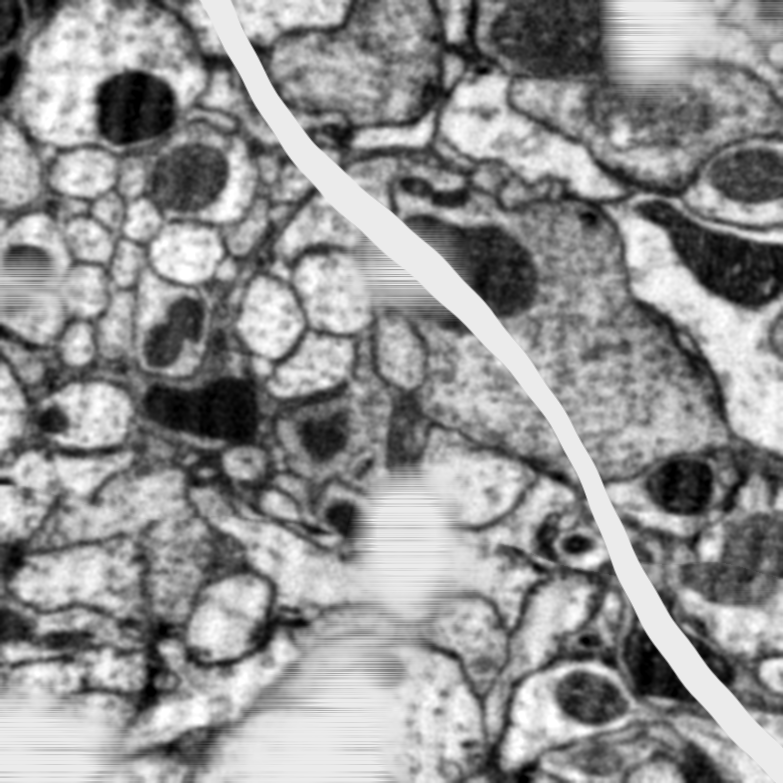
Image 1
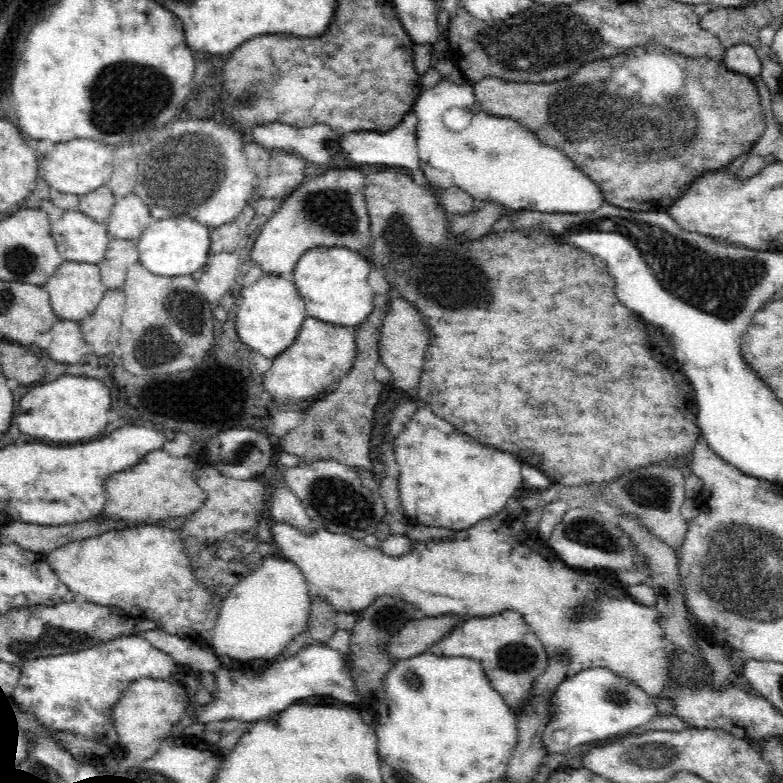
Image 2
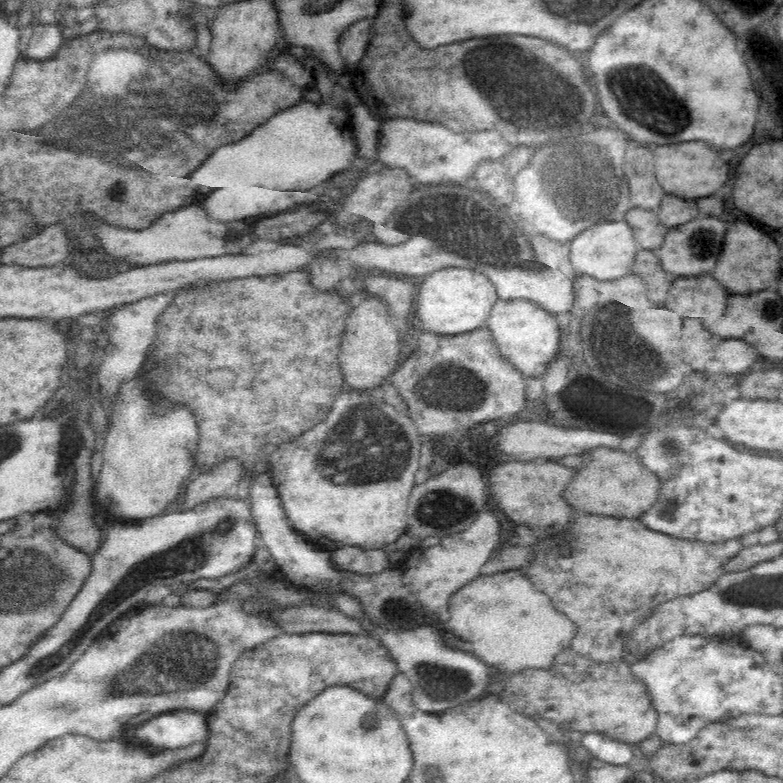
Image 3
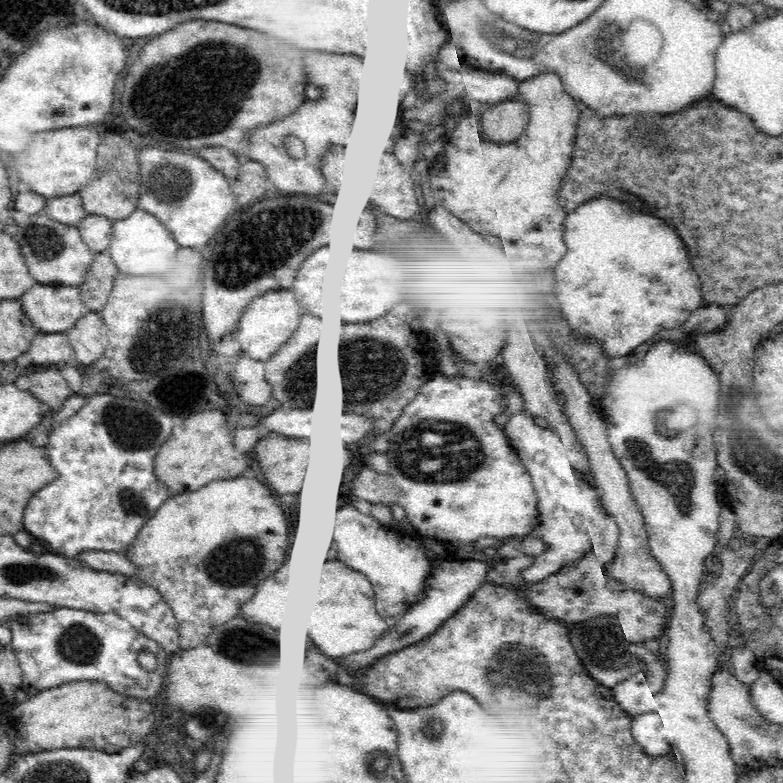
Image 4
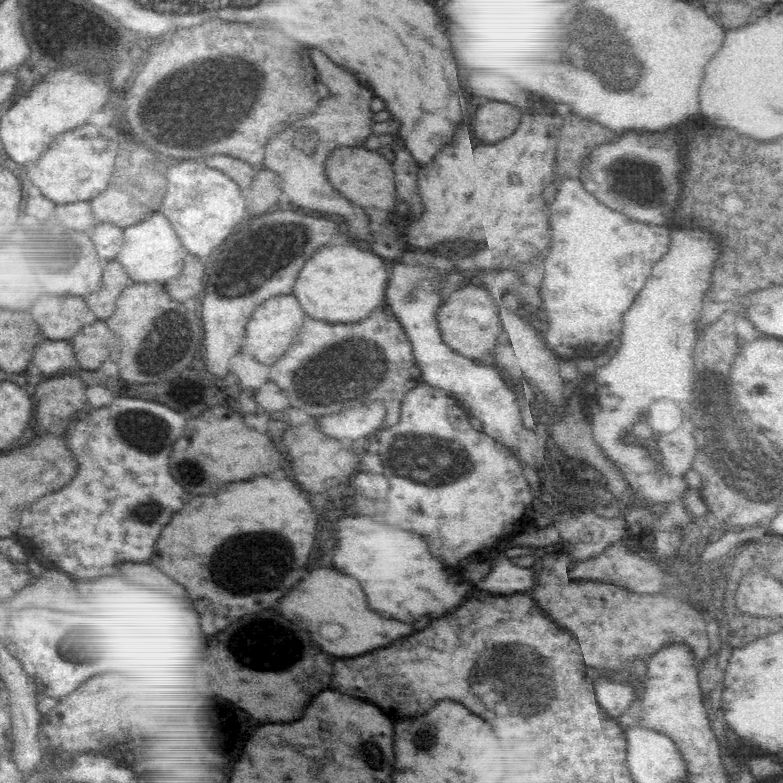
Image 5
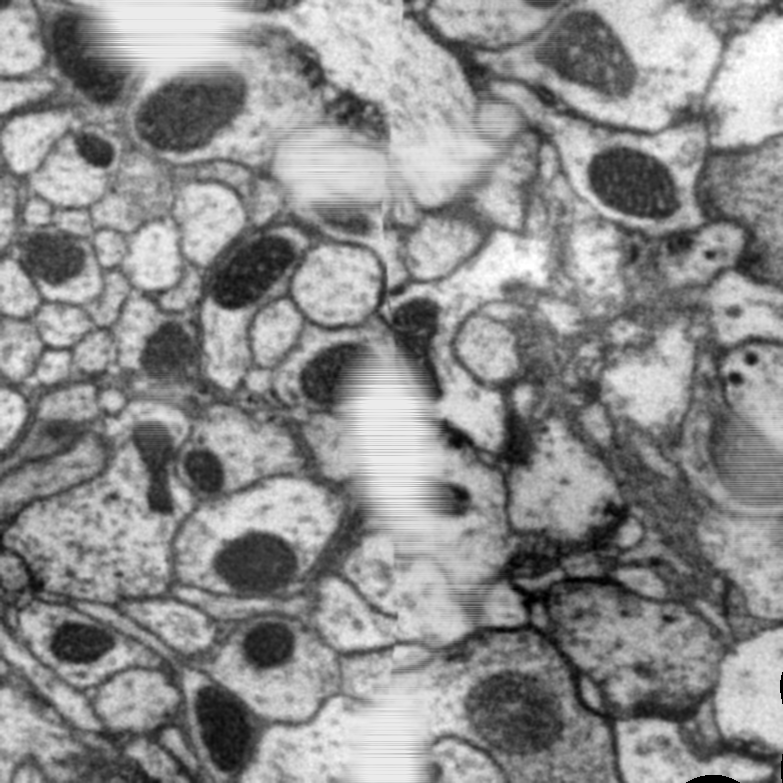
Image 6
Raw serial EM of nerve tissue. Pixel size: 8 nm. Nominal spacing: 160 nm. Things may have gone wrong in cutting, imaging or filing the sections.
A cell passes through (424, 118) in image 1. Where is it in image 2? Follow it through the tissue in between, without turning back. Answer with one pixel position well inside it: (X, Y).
(397, 148)

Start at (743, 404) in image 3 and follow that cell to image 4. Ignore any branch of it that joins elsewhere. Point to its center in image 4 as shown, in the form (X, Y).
(4, 413)

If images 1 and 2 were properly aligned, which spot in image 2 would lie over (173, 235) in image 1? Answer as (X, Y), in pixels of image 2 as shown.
(167, 224)

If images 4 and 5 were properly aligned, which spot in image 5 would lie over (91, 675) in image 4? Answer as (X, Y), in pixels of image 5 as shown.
(100, 676)

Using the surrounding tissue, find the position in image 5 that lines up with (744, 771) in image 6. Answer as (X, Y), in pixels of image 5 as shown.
(747, 772)

